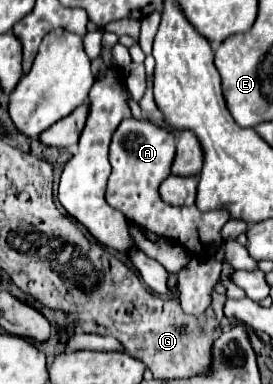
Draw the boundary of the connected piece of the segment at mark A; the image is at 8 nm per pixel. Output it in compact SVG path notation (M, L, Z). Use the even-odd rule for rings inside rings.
M133 117L121 121L117 131L113 133L111 149L109 149L109 161L113 167L113 173L107 185L107 203L119 209L133 225L147 229L159 237L165 237L169 241L175 241L187 247L189 253L199 255L205 249L207 239L211 243L211 249L223 243L221 229L229 221L229 211L215 209L215 211L203 213L195 205L173 207L161 201L159 185L161 181L165 181L165 177L171 175L173 159L175 159L175 135L171 133L171 129L163 129L149 121L141 121Z

